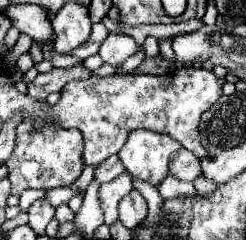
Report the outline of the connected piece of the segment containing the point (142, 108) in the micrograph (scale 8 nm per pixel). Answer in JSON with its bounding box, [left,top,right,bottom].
[53,68,223,164]

